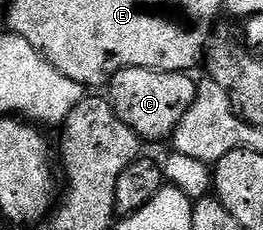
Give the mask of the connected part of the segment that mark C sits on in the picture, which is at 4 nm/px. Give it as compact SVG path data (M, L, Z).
M125 68L121 72L117 72L111 77L109 83L109 101L111 107L115 109L115 114L125 124L129 124L129 128L133 128L133 132L138 134L140 139L151 142L159 142L162 138L170 139L175 133L175 129L181 124L181 120L185 116L185 112L189 112L189 108L195 103L195 91L197 89L196 79L191 79L190 73L186 74L170 74L169 72L161 72L160 70L146 70L145 68Z

